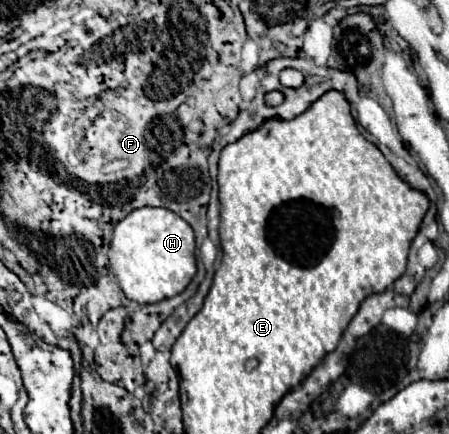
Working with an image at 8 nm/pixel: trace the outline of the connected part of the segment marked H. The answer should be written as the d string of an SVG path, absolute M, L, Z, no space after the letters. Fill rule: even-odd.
M135 209L115 225L109 247L109 263L127 299L137 303L159 303L175 297L191 283L197 271L193 229L169 209Z

